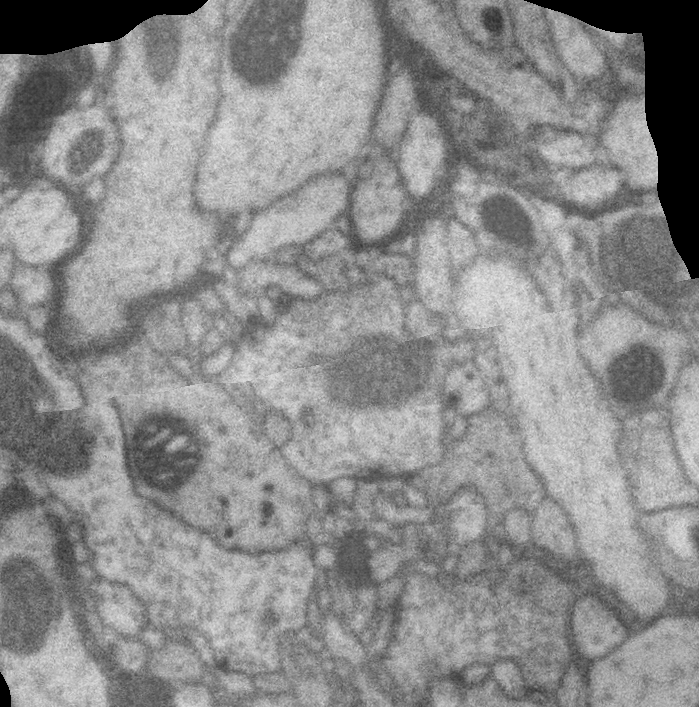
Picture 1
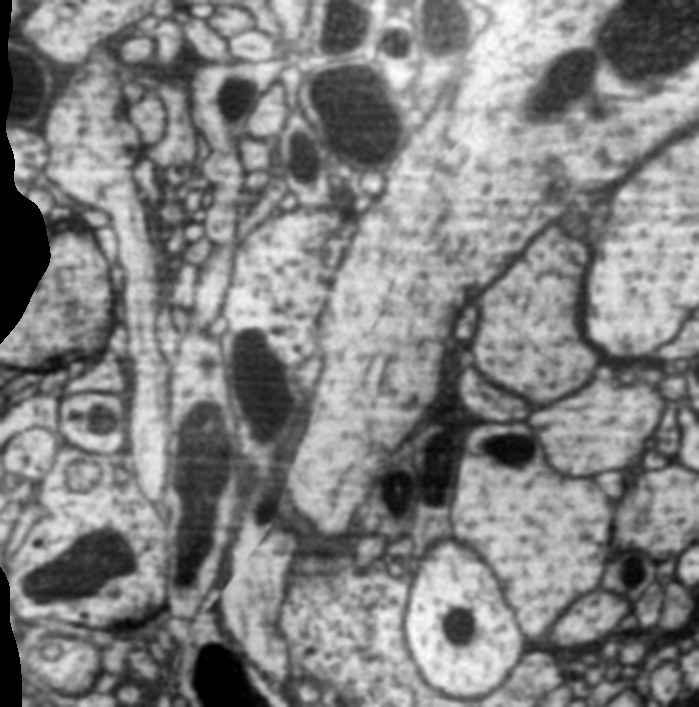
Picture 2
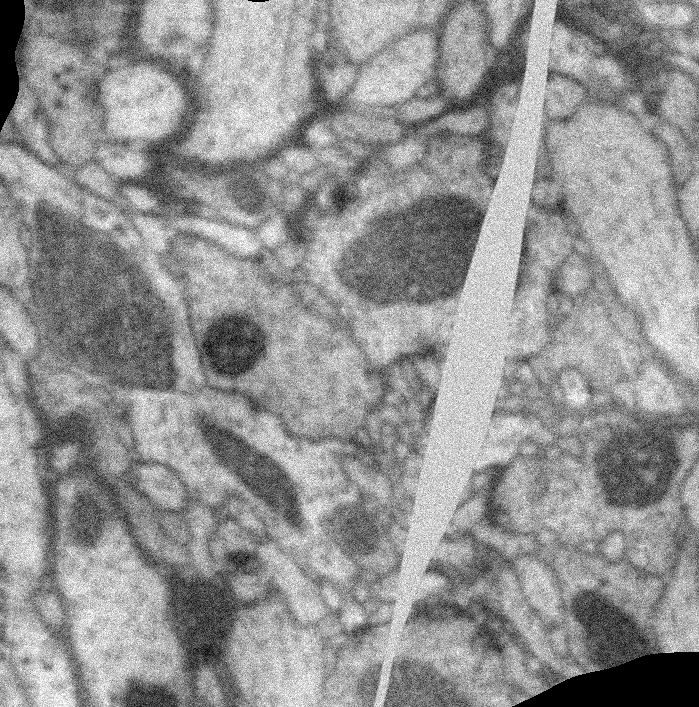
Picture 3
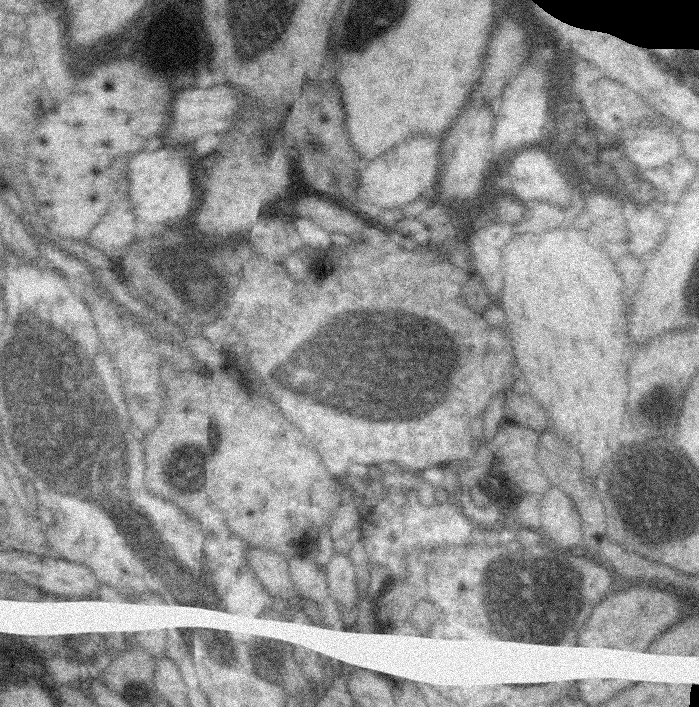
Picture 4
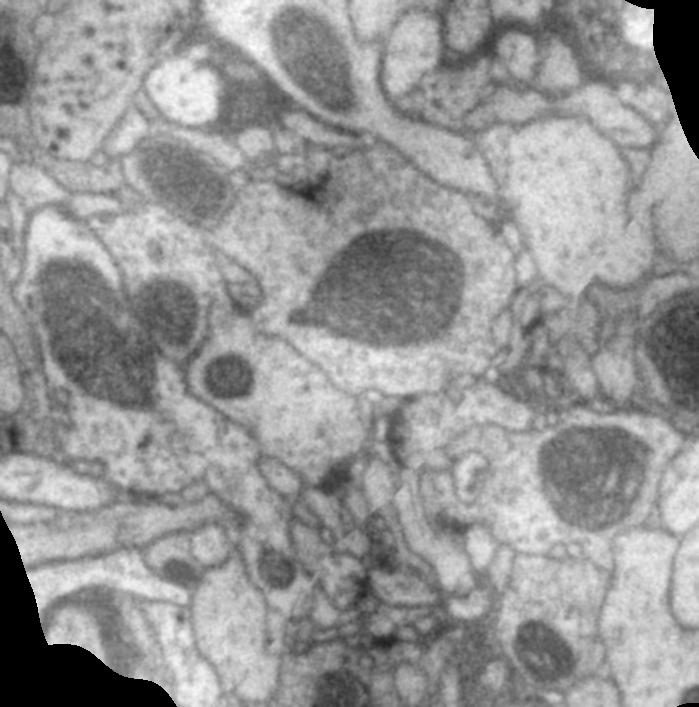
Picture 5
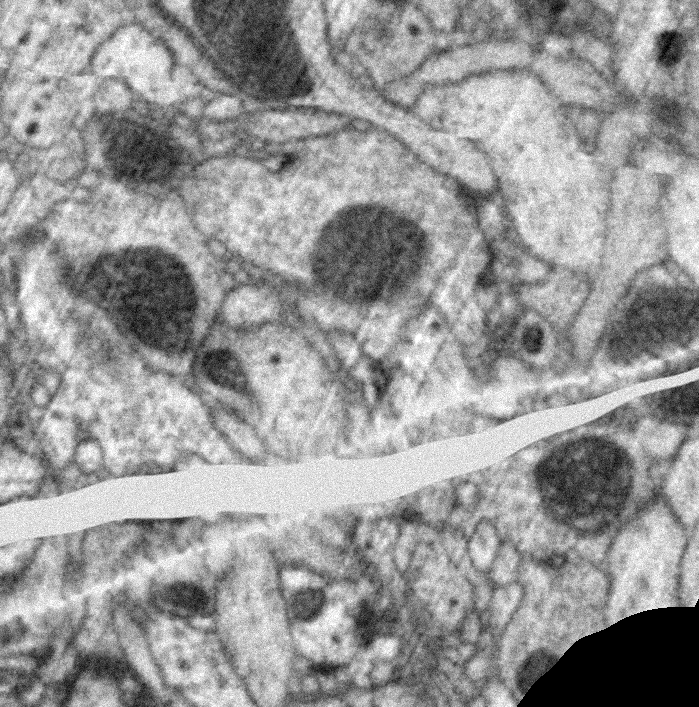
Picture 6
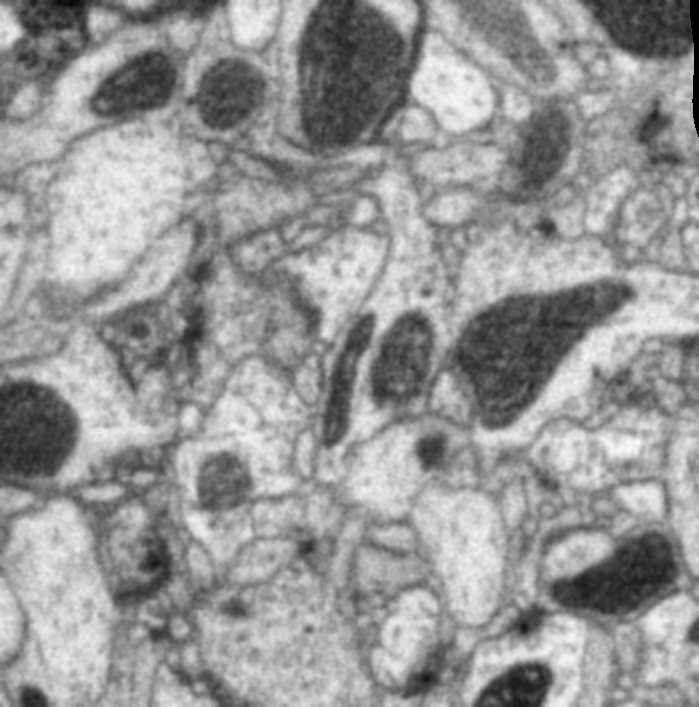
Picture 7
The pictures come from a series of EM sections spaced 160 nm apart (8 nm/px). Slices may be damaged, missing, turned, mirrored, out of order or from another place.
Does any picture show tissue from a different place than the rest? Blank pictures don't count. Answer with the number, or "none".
2

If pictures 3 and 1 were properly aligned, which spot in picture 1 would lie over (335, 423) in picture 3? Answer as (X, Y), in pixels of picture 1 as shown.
(276, 543)

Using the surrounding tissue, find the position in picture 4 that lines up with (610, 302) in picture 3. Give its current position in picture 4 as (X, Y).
(532, 437)

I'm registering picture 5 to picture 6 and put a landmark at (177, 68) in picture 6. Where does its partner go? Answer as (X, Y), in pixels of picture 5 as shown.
(241, 92)

